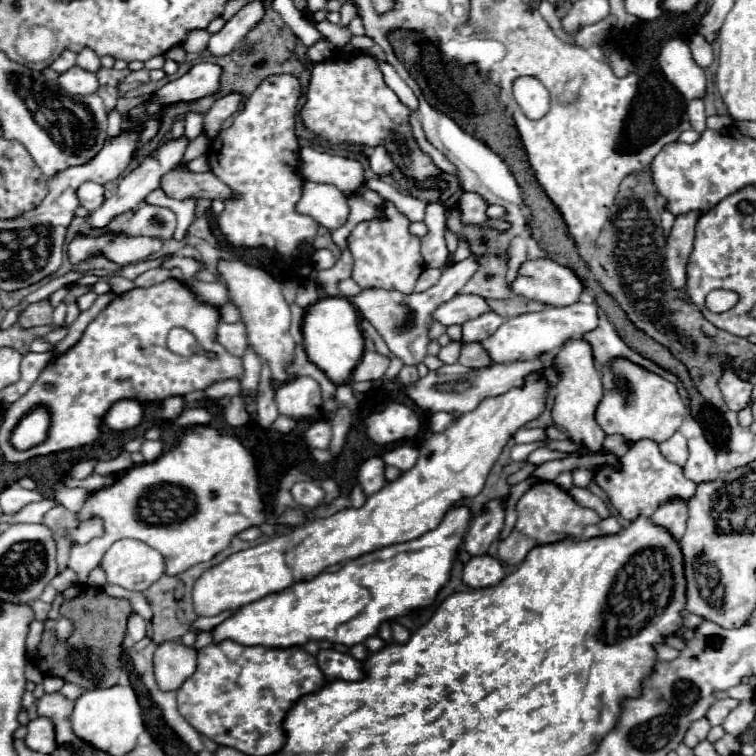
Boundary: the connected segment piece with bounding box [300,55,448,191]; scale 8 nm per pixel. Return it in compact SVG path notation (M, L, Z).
M336 55L314 65L300 119L308 131L334 145L348 143L356 147L384 147L394 165L404 171L406 179L414 183L418 191L448 189L448 181L442 179L442 169L438 169L416 143L410 127L410 109L384 83L382 71L370 55L350 55L340 59Z

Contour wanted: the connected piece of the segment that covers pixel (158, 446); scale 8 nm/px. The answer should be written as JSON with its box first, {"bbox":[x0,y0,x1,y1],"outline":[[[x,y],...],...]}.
{"bbox":[140,441,162,461],"outline":[[[144,441],[140,453],[144,455],[146,461],[154,461],[162,455],[162,441]]]}

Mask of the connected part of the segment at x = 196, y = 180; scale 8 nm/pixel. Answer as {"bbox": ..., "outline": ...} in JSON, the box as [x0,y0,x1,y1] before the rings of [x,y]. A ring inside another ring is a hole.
{"bbox":[160,171,232,199],"outline":[[[170,171],[160,179],[160,189],[174,199],[232,199],[230,187],[226,187],[212,171],[208,173],[184,173]]]}

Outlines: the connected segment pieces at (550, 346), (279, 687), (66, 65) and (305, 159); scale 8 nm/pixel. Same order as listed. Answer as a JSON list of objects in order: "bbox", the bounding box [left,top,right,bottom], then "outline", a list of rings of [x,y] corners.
[{"bbox":[482,303,598,363],"outline":[[[574,303],[570,307],[548,307],[542,311],[530,311],[508,319],[498,331],[486,339],[482,339],[482,347],[488,351],[494,363],[508,363],[516,359],[534,359],[546,351],[556,351],[562,347],[570,337],[584,335],[598,327],[598,309],[596,305]]]},{"bbox":[178,641,326,755],"outline":[[[222,641],[198,651],[196,673],[178,689],[178,711],[180,715],[204,737],[218,745],[234,747],[246,755],[272,755],[282,749],[284,743],[284,717],[290,707],[310,691],[320,691],[326,679],[316,663],[316,657],[306,653],[302,647],[290,649],[268,649],[268,647],[246,647],[236,641]]]},{"bbox":[50,51,76,73],"outline":[[[64,51],[50,67],[56,71],[56,73],[66,73],[70,67],[76,65],[76,53],[74,51]]]},{"bbox":[300,147,362,195],"outline":[[[312,147],[300,149],[300,171],[308,181],[332,183],[344,195],[352,195],[358,185],[362,185],[362,165],[354,159],[336,157],[330,153],[320,153]]]}]

